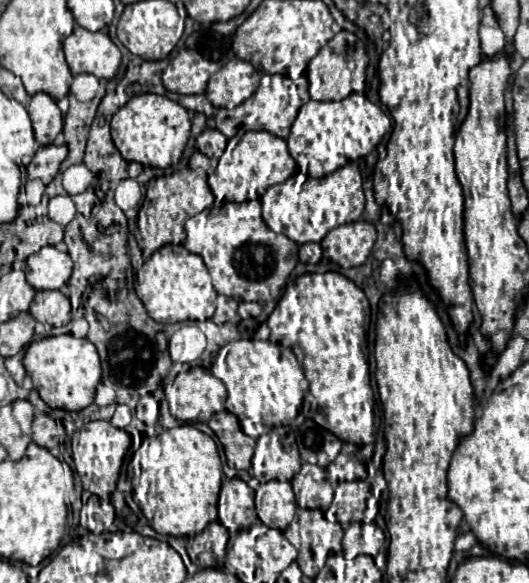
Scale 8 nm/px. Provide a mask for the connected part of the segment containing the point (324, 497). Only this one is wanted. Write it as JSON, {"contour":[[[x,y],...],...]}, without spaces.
{"contour":[[[304,463],[302,469],[292,479],[296,503],[302,509],[326,511],[332,503],[332,485],[326,479],[326,471],[318,465]]]}

